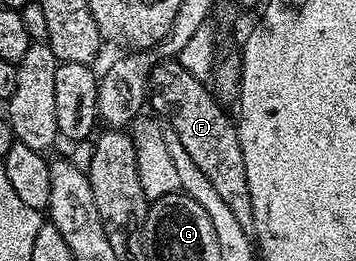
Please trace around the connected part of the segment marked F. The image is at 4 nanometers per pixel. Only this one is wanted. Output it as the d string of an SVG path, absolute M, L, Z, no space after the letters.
M164 58L151 70L149 107L173 133L177 133L182 148L193 157L194 164L205 173L214 191L229 207L237 222L248 233L254 232L253 205L245 177L245 157L241 153L239 129L234 118L223 112L224 104L213 94L204 80L193 77L174 58Z

